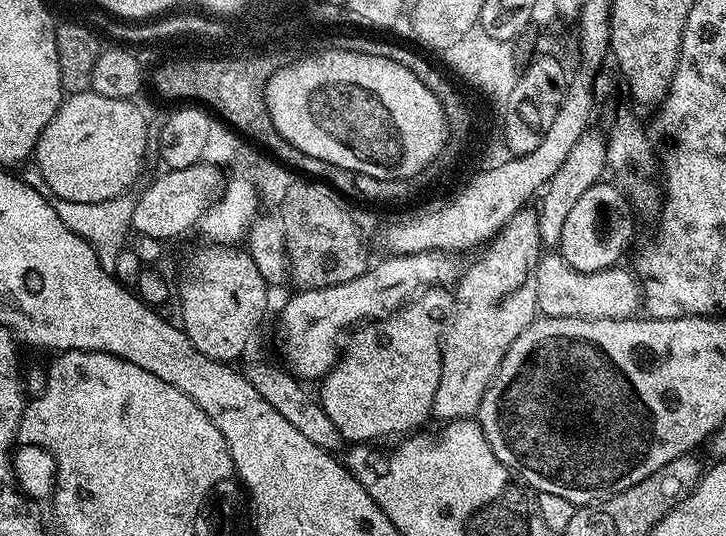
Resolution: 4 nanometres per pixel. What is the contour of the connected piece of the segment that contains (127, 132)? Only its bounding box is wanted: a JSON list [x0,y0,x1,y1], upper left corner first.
[34,90,147,202]

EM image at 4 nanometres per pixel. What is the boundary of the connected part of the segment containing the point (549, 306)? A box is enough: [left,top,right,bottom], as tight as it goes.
[534,251,642,320]

